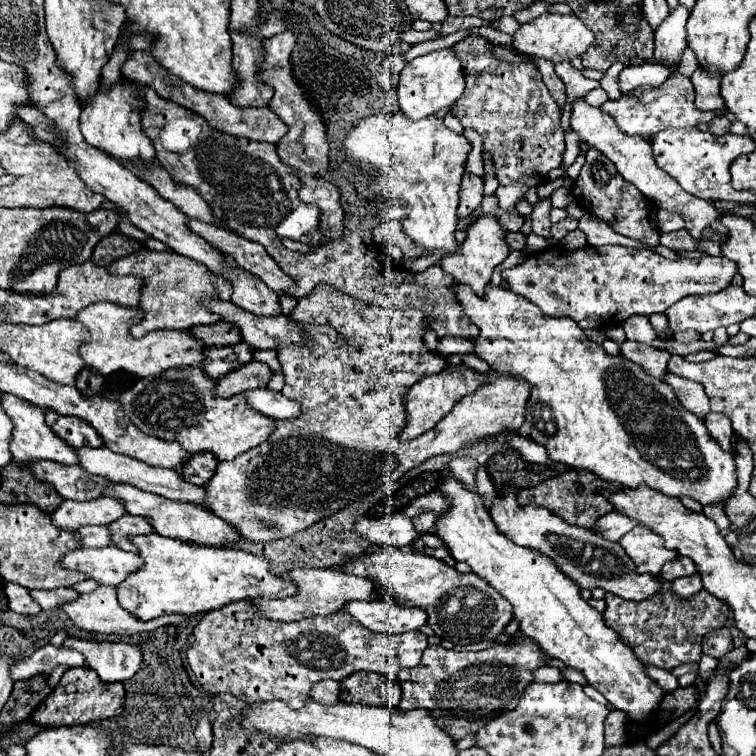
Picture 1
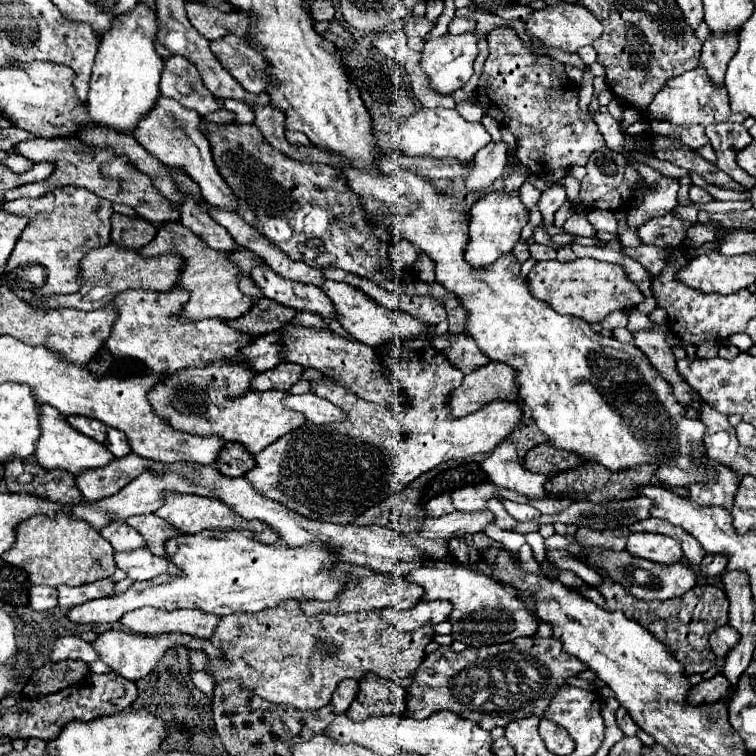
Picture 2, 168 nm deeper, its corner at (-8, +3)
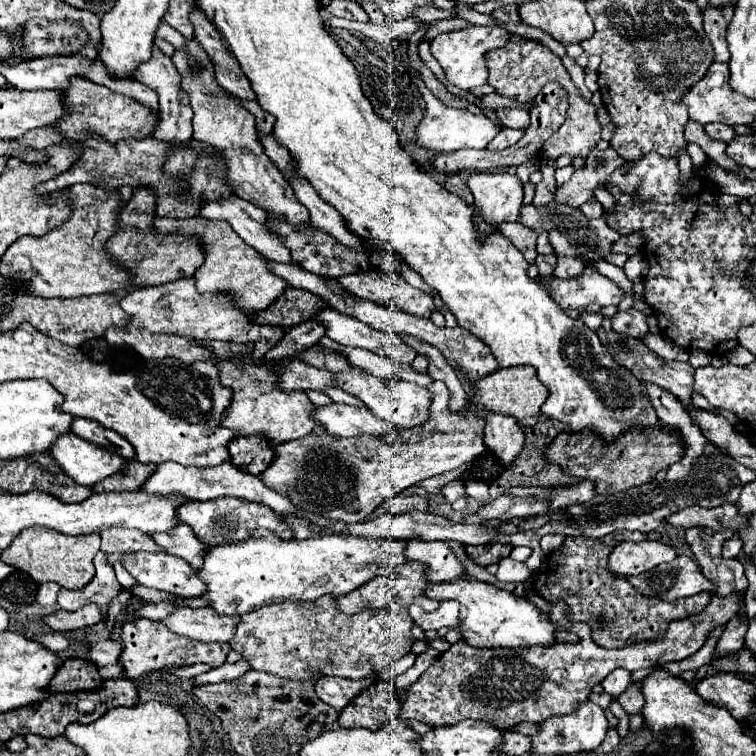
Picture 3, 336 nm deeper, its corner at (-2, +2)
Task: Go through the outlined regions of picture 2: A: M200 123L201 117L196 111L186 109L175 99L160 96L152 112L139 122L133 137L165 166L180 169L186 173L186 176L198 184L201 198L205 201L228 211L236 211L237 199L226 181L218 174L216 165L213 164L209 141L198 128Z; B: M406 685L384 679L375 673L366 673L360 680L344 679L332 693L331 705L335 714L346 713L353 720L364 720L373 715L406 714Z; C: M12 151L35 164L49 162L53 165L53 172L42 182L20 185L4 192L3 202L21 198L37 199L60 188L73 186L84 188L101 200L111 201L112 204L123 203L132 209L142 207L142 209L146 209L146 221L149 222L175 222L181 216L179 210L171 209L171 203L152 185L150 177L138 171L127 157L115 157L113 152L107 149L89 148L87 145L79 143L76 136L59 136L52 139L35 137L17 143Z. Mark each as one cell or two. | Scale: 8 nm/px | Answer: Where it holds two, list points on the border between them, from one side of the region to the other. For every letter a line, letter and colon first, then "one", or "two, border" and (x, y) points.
A: one
B: two, border (359, 680), (356, 694), (345, 712)
C: one

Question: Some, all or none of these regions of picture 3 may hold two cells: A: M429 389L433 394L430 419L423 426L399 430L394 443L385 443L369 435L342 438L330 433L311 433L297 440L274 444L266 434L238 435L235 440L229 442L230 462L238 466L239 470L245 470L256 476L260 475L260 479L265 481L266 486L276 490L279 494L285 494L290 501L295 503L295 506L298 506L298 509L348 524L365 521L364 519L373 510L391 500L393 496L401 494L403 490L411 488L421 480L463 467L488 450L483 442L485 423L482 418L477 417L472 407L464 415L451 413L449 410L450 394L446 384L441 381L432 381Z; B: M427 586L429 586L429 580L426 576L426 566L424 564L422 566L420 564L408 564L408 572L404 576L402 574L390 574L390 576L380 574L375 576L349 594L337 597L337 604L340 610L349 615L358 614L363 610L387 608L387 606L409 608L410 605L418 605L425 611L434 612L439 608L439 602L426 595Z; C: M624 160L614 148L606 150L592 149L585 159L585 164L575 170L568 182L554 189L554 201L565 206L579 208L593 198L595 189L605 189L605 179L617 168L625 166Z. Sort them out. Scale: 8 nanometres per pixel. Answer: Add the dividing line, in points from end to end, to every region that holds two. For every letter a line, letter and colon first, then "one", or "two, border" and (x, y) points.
A: two, border (274, 444), (272, 446), (274, 458), (260, 475)
B: one
C: one

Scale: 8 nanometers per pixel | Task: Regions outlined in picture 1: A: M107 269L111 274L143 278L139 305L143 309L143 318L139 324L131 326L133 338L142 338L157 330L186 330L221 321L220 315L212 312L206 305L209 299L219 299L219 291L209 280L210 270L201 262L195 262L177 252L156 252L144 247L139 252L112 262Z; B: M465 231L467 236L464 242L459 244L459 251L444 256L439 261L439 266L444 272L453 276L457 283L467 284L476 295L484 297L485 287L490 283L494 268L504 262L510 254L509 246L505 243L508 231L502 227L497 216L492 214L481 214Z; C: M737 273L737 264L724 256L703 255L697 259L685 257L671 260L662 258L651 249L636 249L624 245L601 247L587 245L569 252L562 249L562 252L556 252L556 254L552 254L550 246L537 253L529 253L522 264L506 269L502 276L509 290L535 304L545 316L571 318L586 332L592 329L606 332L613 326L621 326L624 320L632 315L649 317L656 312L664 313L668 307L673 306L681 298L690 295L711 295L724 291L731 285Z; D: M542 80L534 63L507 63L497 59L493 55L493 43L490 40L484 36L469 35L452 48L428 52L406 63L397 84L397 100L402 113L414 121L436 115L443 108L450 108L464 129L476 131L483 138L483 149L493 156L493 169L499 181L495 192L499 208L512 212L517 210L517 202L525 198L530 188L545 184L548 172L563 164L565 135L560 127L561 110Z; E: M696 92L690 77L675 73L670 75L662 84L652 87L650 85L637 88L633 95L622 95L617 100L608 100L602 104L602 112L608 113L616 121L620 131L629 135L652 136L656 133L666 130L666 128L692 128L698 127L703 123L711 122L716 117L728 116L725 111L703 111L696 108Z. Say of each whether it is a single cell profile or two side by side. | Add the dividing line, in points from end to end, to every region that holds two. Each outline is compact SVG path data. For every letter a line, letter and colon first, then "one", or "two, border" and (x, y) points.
A: one
B: one
C: one
D: two, border (453, 47), (452, 49), (461, 63), (464, 88), (462, 94), (450, 108)
E: one

